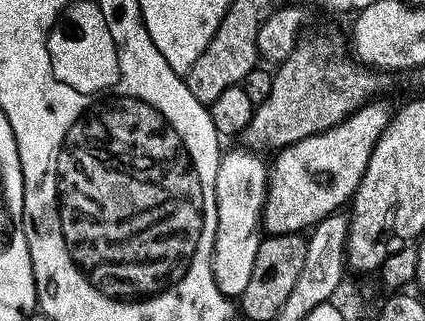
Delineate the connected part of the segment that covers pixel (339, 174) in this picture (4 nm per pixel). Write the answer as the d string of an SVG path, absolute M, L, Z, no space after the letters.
M375 100L346 122L323 134L287 146L269 171L269 194L265 202L264 230L267 235L299 234L349 207L354 201L378 141L392 119L392 110Z

